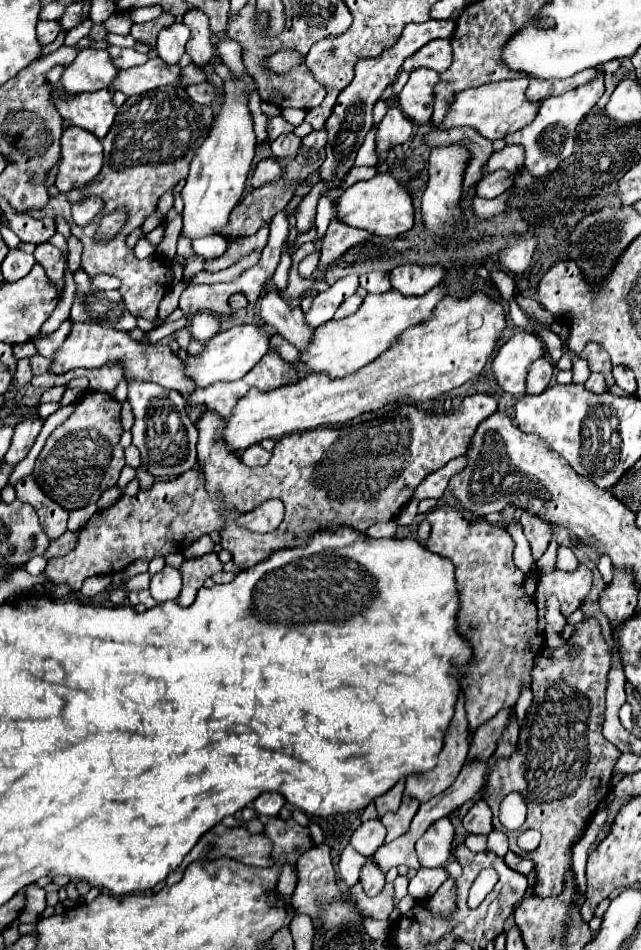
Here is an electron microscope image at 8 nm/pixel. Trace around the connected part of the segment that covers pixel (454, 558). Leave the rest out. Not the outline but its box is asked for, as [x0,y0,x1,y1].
[425,504,593,732]

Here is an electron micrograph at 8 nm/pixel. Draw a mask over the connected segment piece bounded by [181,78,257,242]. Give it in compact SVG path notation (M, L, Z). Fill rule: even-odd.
M229 80L223 82L223 102L219 112L215 114L213 128L207 136L207 140L197 150L191 170L187 176L187 182L181 190L183 198L183 228L181 236L189 238L191 242L205 236L217 236L219 228L229 224L229 214L239 204L245 182L249 178L251 162L255 156L255 132L253 122L247 110L247 88L241 80Z

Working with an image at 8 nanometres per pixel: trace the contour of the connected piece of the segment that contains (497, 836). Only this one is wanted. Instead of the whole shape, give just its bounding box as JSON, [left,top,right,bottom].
[487,830,507,856]

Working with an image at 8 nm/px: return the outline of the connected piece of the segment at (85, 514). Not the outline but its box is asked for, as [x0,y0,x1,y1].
[67,504,98,531]

